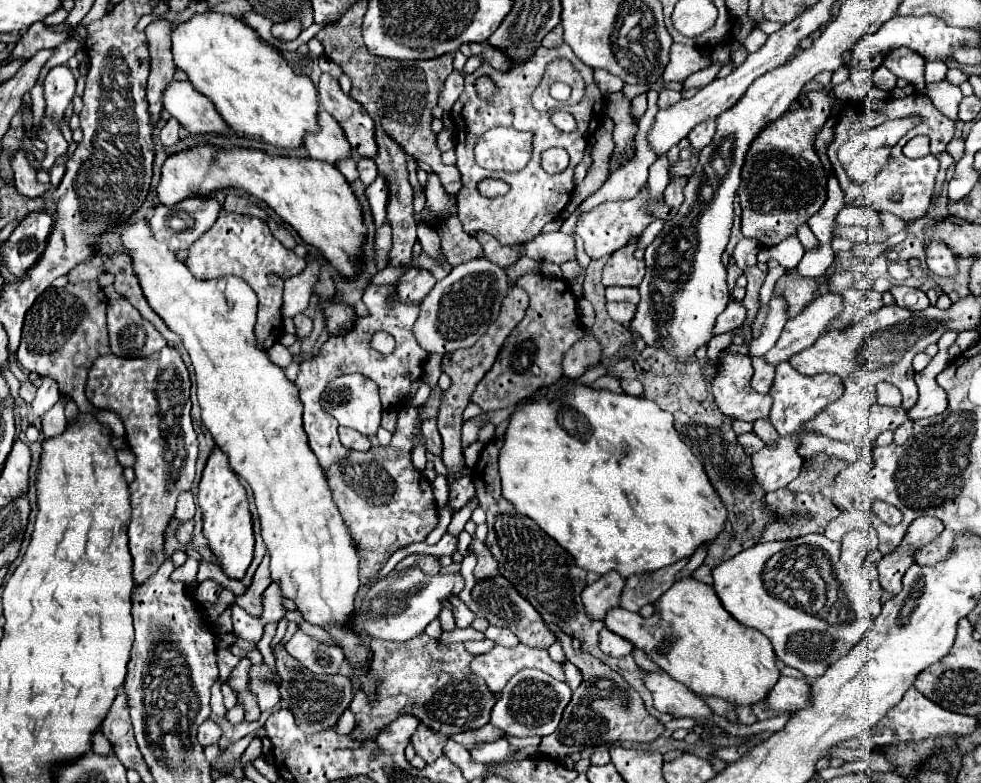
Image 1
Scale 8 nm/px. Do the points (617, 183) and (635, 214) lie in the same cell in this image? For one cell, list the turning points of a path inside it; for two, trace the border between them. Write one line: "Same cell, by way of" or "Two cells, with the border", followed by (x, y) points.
Two cells, with the border (579, 215), (594, 211), (599, 205), (606, 202), (634, 199), (643, 190), (643, 186), (646, 186)

